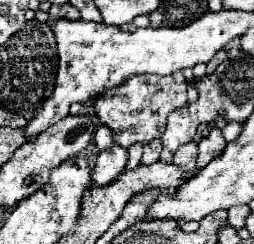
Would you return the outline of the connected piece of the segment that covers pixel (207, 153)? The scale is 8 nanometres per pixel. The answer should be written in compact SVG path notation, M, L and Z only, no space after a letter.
M213 127L211 133L207 137L203 137L201 143L199 143L199 159L197 159L197 163L201 165L201 163L213 161L215 157L219 157L219 153L223 153L225 145L227 145L227 141L223 139L221 129Z

